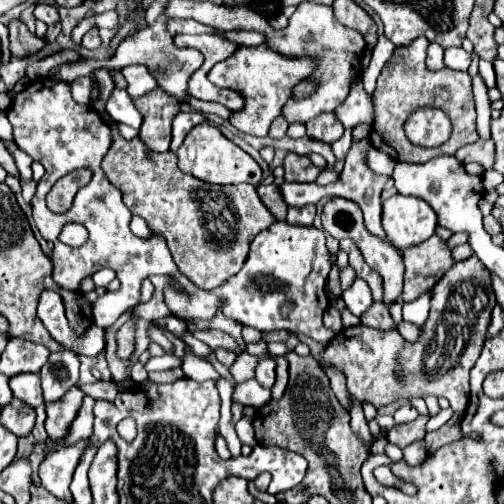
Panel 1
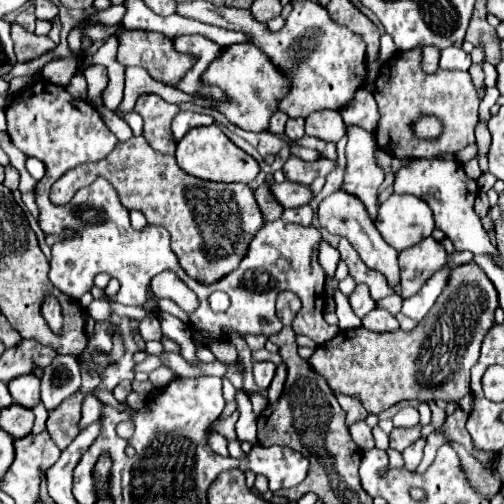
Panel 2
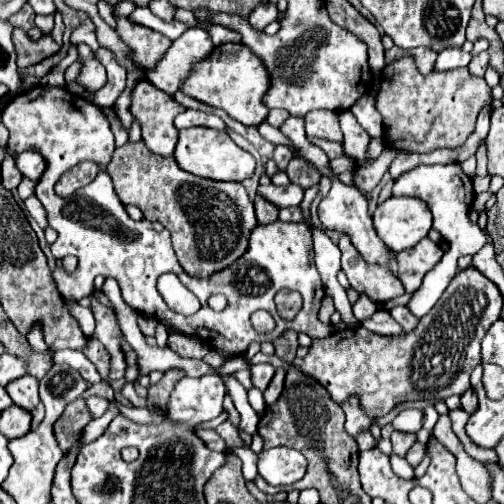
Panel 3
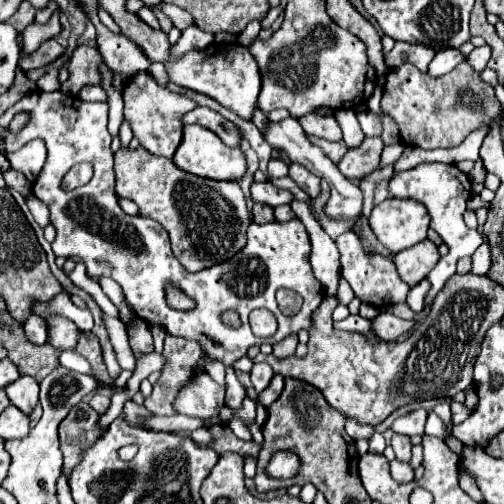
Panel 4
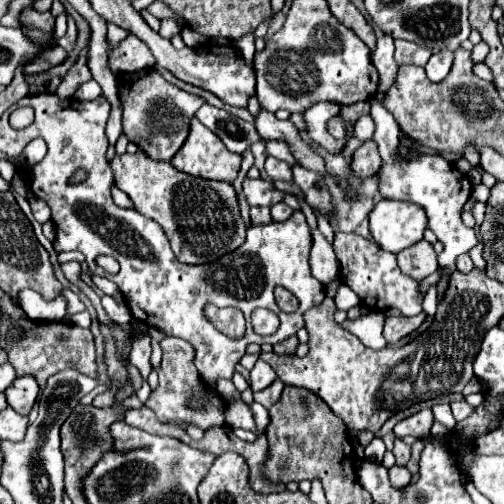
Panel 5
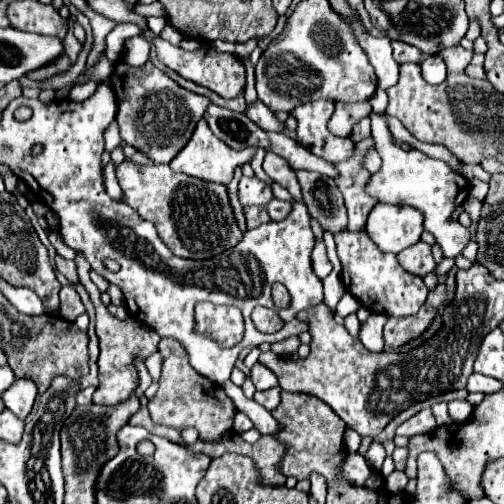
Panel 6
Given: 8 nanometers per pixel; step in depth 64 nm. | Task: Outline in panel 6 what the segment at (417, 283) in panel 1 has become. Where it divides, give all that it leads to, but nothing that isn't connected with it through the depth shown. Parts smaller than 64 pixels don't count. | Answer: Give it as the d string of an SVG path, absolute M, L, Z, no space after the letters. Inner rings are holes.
M418 242L406 250L402 250L398 254L398 262L400 266L416 276L426 276L428 272L432 272L436 268L432 254L430 254L430 246L424 242Z

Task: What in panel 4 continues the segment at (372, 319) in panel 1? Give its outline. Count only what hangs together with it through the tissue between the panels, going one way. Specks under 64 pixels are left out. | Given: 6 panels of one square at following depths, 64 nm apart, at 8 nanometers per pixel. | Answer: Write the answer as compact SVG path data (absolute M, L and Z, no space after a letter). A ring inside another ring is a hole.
M380 312L376 318L374 318L374 328L376 328L376 334L386 340L386 342L394 342L398 340L398 336L406 334L416 322L414 320L402 320L396 316L392 316L390 312Z

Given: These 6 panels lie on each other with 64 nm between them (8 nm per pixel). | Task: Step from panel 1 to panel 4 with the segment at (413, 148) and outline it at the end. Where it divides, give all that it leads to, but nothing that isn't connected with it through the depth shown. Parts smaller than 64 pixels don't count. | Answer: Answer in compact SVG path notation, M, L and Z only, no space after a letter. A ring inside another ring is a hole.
M462 60L444 78L434 80L426 72L420 72L414 64L402 64L386 76L386 86L382 94L382 108L388 112L398 128L400 140L418 148L454 148L464 142L464 138L478 130L482 124L488 128L502 114L502 104L498 102L494 88L486 84L478 72Z

